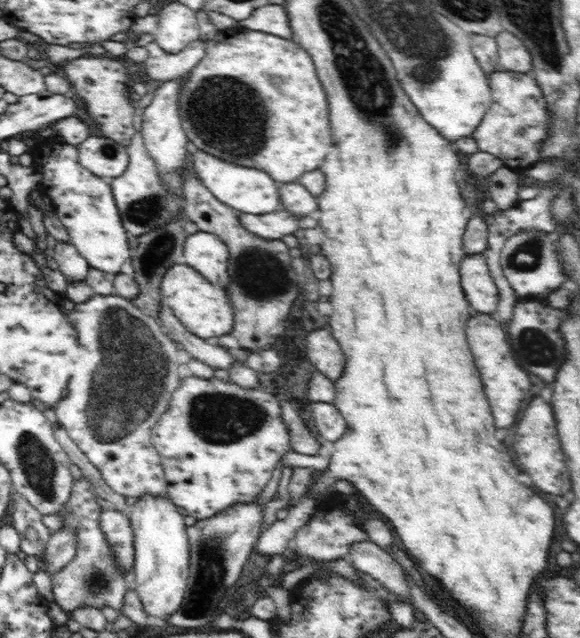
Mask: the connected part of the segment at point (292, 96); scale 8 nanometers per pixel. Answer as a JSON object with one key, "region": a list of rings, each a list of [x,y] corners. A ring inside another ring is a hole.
{"region":[[[244,30],[228,36],[224,42],[220,42],[218,38],[207,41],[206,46],[204,58],[183,78],[178,98],[182,130],[187,139],[190,138],[200,150],[226,162],[234,162],[240,166],[256,166],[274,180],[288,183],[297,181],[299,176],[308,170],[319,169],[324,174],[324,162],[336,162],[336,158],[340,158],[340,152],[344,154],[344,150],[340,150],[340,142],[330,144],[326,92],[316,76],[312,58],[298,44],[294,44],[292,40],[276,38],[272,34]],[[248,84],[254,84],[262,100],[256,96],[256,92],[252,92]]]}

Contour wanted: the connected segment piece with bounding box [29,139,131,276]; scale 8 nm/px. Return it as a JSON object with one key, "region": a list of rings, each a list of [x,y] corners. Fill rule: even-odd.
{"region":[[[62,140],[38,144],[30,148],[33,166],[42,175],[38,190],[47,196],[55,207],[55,215],[68,231],[71,243],[93,269],[114,276],[122,270],[122,264],[131,262],[131,248],[116,199],[109,180],[93,175],[79,163],[76,145]]]}

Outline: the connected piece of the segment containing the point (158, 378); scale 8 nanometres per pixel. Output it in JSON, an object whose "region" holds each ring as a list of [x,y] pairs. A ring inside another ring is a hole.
{"region":[[[94,294],[86,302],[75,304],[74,309],[67,313],[68,321],[76,329],[79,348],[86,352],[86,356],[76,364],[67,396],[54,408],[58,426],[68,433],[78,449],[101,472],[105,484],[116,494],[132,498],[151,494],[166,498],[164,469],[159,454],[150,442],[150,432],[160,415],[165,413],[171,394],[180,385],[180,347],[162,330],[155,318],[144,315],[132,300],[117,294]]]}

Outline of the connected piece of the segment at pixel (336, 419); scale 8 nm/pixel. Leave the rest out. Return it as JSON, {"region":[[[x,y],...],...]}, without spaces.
{"region":[[[311,402],[314,424],[319,434],[336,443],[346,432],[346,422],[336,406],[326,402]]]}

